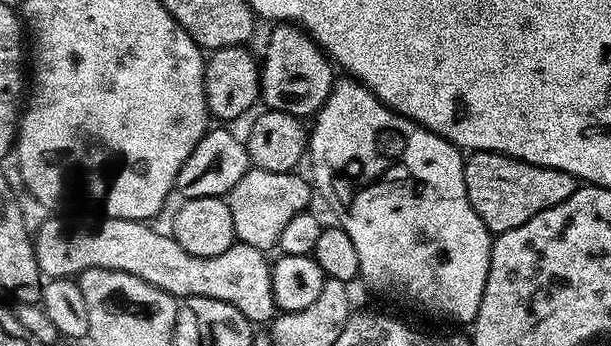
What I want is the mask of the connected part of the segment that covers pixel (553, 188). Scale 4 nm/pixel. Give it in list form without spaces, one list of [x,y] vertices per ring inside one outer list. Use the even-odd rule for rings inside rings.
[[[472,147],[464,157],[466,201],[470,201],[474,217],[478,217],[493,236],[524,227],[539,215],[569,202],[577,194],[576,182],[576,172],[568,167],[539,163],[513,151],[503,151],[501,147]]]

